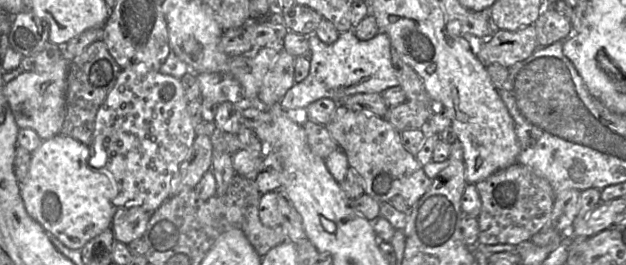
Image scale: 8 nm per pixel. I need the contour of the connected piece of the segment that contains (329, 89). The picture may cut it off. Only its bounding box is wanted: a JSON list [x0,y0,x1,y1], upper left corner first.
[279,30,399,113]

